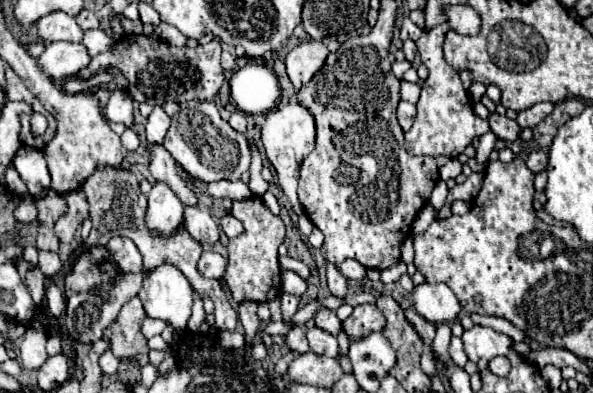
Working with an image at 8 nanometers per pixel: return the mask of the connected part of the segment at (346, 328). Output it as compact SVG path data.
M366 303L354 307L354 313L346 321L342 321L342 331L348 335L350 341L356 341L370 335L370 331L382 331L384 323L386 319L378 311L378 307Z

